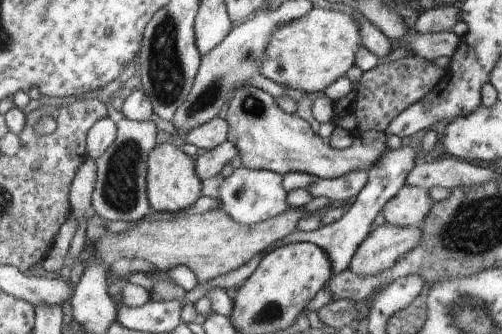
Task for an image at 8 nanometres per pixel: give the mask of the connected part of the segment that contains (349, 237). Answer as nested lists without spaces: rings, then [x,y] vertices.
[[[396,147],[389,148],[388,154],[383,156],[367,170],[366,184],[360,189],[360,192],[355,196],[354,202],[349,206],[349,210],[340,219],[316,229],[315,231],[300,231],[296,230],[288,237],[278,240],[278,242],[272,242],[266,250],[262,250],[265,254],[273,249],[282,247],[284,245],[291,245],[292,243],[301,243],[302,241],[308,241],[317,244],[325,250],[333,263],[334,276],[342,274],[350,268],[350,259],[354,254],[354,251],[358,248],[358,245],[369,235],[370,225],[376,214],[380,212],[380,209],[392,198],[405,184],[404,178],[408,171],[416,163],[416,157],[412,148]]]

